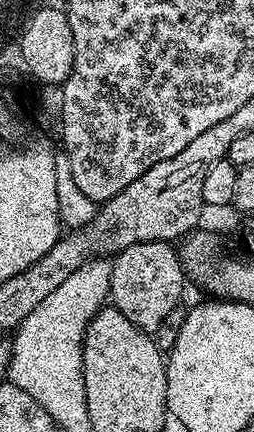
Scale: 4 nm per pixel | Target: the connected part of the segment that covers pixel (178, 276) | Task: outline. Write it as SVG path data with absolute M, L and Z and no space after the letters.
M166 242L130 244L111 259L110 302L130 324L155 335L158 324L174 307L181 305L186 275L175 245Z

